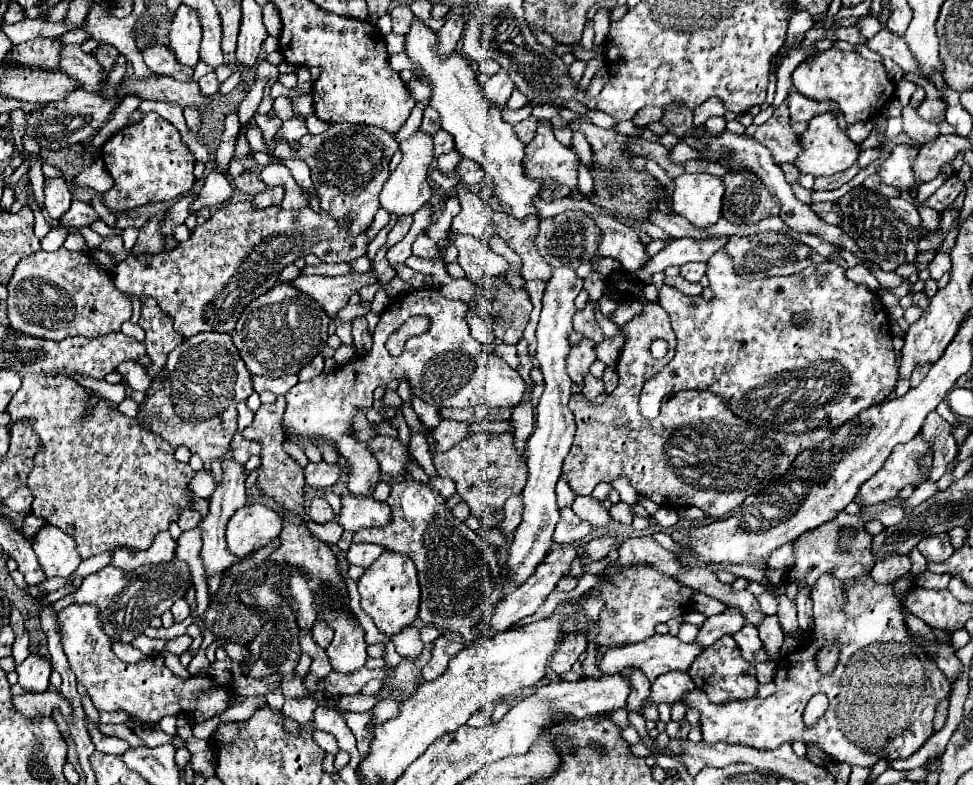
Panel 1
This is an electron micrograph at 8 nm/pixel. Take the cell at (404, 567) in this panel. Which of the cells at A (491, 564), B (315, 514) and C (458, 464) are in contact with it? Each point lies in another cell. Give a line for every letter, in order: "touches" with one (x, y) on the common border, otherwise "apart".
A: touches (416, 573)
B: apart
C: apart

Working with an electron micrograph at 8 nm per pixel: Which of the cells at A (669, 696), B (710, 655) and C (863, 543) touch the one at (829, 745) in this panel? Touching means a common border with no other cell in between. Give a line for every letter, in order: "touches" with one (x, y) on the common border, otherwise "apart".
A: touches (685, 692)
B: touches (722, 703)
C: touches (837, 578)

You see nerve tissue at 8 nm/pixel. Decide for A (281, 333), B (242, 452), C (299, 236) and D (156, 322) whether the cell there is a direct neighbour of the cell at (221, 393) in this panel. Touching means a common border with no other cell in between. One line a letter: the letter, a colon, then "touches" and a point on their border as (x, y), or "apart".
A: touches (239, 354)
B: touches (231, 440)
C: touches (206, 331)
D: touches (166, 359)

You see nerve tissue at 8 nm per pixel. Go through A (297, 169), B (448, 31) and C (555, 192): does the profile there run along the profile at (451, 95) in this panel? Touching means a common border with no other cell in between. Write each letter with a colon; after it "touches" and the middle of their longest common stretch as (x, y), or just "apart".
A: apart
B: touches (438, 48)
C: touches (526, 175)

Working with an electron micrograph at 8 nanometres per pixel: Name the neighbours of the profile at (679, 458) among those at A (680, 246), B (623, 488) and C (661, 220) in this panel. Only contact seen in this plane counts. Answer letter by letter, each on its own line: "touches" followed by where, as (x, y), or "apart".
A: touches (636, 280)
B: touches (629, 483)
C: apart

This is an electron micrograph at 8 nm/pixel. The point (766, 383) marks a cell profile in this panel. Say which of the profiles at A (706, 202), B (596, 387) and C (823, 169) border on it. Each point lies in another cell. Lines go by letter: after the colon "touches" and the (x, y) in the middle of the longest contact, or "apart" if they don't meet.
A: apart
B: apart
C: apart

